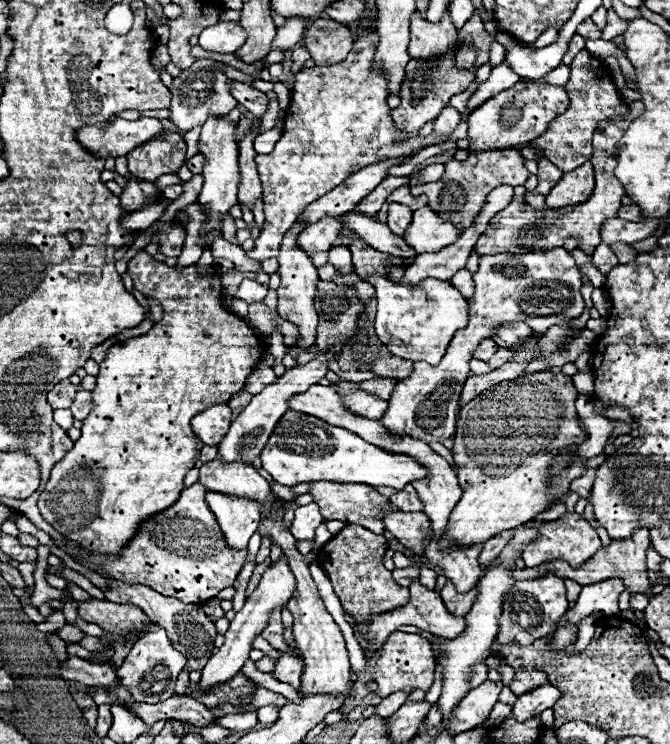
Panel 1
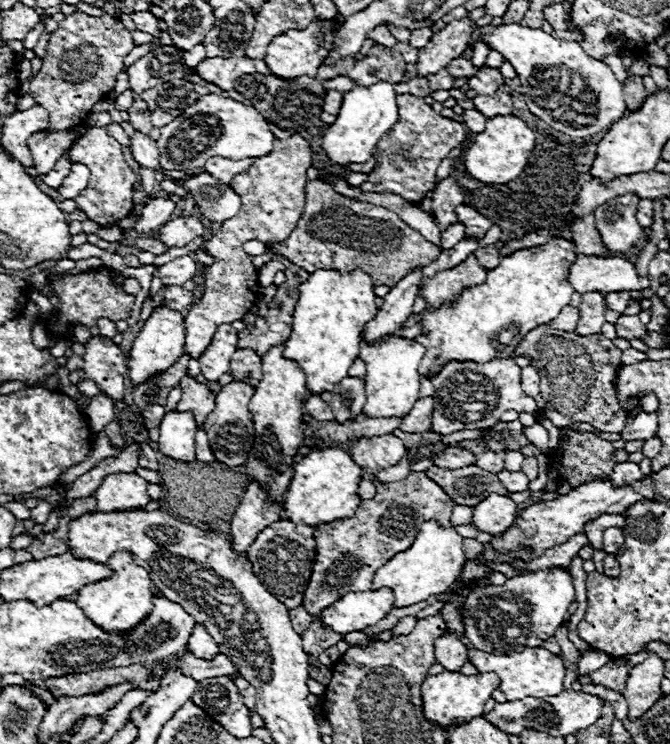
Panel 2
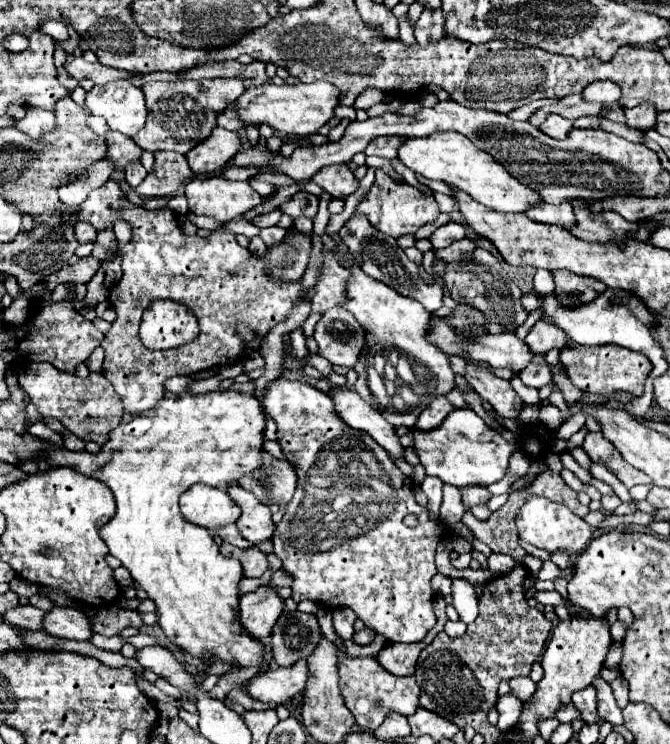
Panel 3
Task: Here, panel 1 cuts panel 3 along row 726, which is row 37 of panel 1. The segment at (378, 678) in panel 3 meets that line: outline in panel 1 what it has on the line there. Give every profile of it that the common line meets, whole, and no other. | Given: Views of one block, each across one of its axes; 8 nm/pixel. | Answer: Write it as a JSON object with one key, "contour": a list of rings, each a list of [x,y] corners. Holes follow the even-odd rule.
{"contour":[[[366,30],[358,36],[344,62],[302,68],[296,74],[282,138],[276,142],[276,148],[270,154],[256,156],[260,182],[264,188],[262,196],[266,222],[262,234],[256,238],[254,250],[246,254],[258,264],[262,264],[266,258],[276,258],[284,234],[296,224],[300,212],[304,212],[312,200],[318,200],[344,182],[348,174],[380,160],[404,158],[420,146],[434,144],[434,140],[420,140],[418,136],[406,142],[394,142],[400,132],[394,128],[388,116],[388,82],[372,72],[376,44],[376,30]]]}

